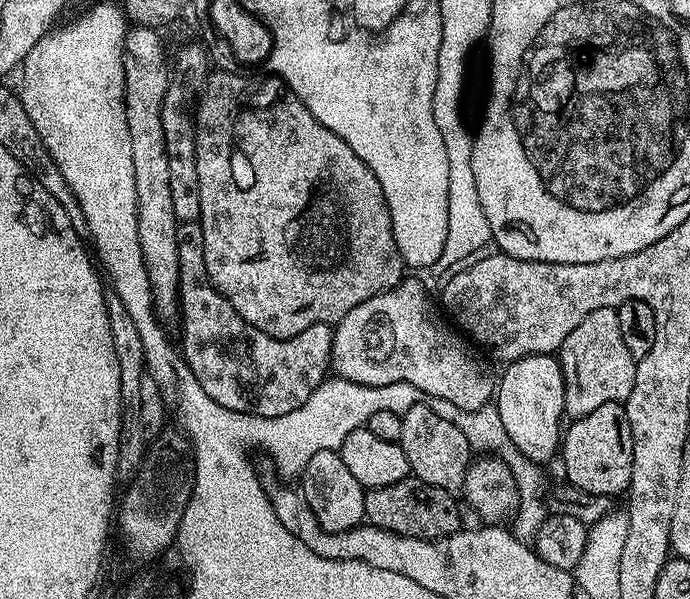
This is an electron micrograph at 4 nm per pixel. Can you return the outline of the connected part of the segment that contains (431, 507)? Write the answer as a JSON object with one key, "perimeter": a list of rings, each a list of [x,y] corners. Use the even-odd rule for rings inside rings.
{"perimeter":[[[409,478],[396,482],[394,486],[367,489],[364,494],[364,520],[394,534],[437,540],[439,536],[449,536],[451,532],[461,531],[461,505],[458,500],[456,505],[456,500],[457,497],[453,493]]]}

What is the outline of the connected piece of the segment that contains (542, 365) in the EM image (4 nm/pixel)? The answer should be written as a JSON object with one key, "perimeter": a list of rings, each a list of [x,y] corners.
{"perimeter":[[[538,355],[538,356],[526,356],[522,357],[520,360],[515,360],[509,363],[504,369],[505,372],[498,376],[498,383],[496,385],[496,390],[494,393],[494,407],[498,410],[498,418],[502,418],[502,426],[506,430],[506,434],[510,438],[510,442],[517,448],[522,455],[526,457],[527,460],[533,462],[545,462],[552,455],[557,455],[558,449],[562,444],[562,424],[560,428],[560,419],[565,419],[566,413],[564,411],[564,375],[562,374],[562,366],[560,365],[559,359],[555,355]]]}

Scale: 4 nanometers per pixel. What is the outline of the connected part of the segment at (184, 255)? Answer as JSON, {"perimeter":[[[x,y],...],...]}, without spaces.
{"perimeter":[[[169,98],[164,101],[164,129],[166,130],[166,150],[170,158],[170,194],[174,198],[174,214],[176,215],[178,230],[178,278],[180,279],[180,322],[179,327],[184,328],[184,348],[182,344],[182,355],[190,366],[190,370],[194,374],[194,378],[198,378],[198,386],[202,386],[202,390],[206,390],[206,394],[210,394],[210,398],[214,398],[214,402],[218,402],[218,406],[226,406],[226,410],[238,410],[246,414],[254,414],[262,418],[278,418],[282,414],[290,414],[290,410],[298,410],[298,406],[302,406],[306,402],[306,398],[310,398],[310,394],[314,394],[314,390],[318,390],[320,383],[329,375],[332,366],[332,333],[333,325],[315,324],[310,326],[310,330],[302,330],[302,334],[291,336],[289,340],[279,340],[270,334],[266,334],[262,330],[258,330],[254,326],[250,326],[238,314],[238,310],[234,310],[234,306],[230,306],[228,299],[220,293],[208,280],[206,274],[206,258],[204,257],[204,239],[202,238],[202,226],[200,225],[200,187],[198,186],[198,166],[196,165],[196,126],[193,123],[194,116],[191,111],[188,112],[180,104],[175,104],[175,99]]]}

